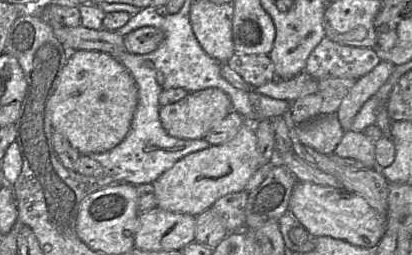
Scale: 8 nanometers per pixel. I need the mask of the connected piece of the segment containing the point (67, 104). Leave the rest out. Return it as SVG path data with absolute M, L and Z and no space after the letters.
M94 50L72 51L50 98L51 122L80 155L109 151L127 136L138 104L138 88L131 73L110 54Z

